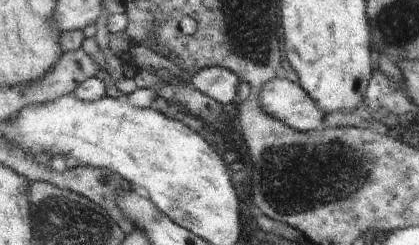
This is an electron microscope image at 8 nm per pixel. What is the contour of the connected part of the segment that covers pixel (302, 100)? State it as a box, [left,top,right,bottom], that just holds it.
[259,75,326,133]

